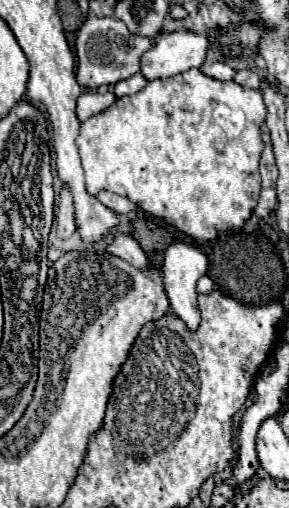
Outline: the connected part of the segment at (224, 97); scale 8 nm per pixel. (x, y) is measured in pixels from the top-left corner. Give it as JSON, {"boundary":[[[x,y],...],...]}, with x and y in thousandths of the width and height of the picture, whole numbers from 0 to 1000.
{"boundary":[[[685,134],[609,146],[595,154],[526,157],[478,185],[408,193],[374,217],[360,217],[360,220],[304,232],[298,240],[284,240],[277,264],[263,272],[263,287],[270,287],[277,311],[284,311],[284,331],[291,331],[291,346],[298,346],[298,374],[311,382],[339,382],[346,374],[374,374],[374,378],[394,378],[394,382],[436,386],[443,394],[457,394],[498,417],[512,417],[540,429],[561,429],[574,441],[616,449],[630,461],[671,469],[692,480],[713,476],[713,472],[740,472],[761,457],[830,453],[844,445],[844,437],[872,425],[872,413],[886,409],[893,386],[900,386],[893,319],[900,319],[900,303],[913,295],[913,280],[907,280],[907,268],[900,268],[900,248],[913,244],[913,236],[920,236],[920,209],[913,209],[913,193],[900,185],[900,177],[865,177],[865,173],[844,173],[817,161],[761,161],[761,157],[720,154]]]}

